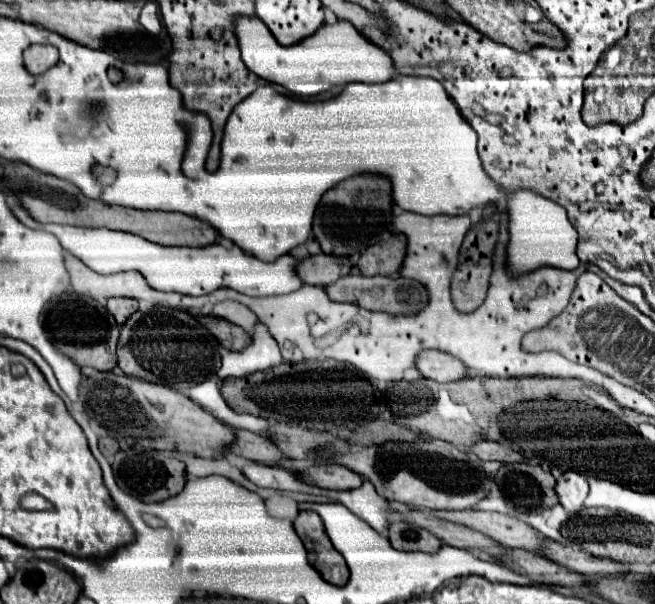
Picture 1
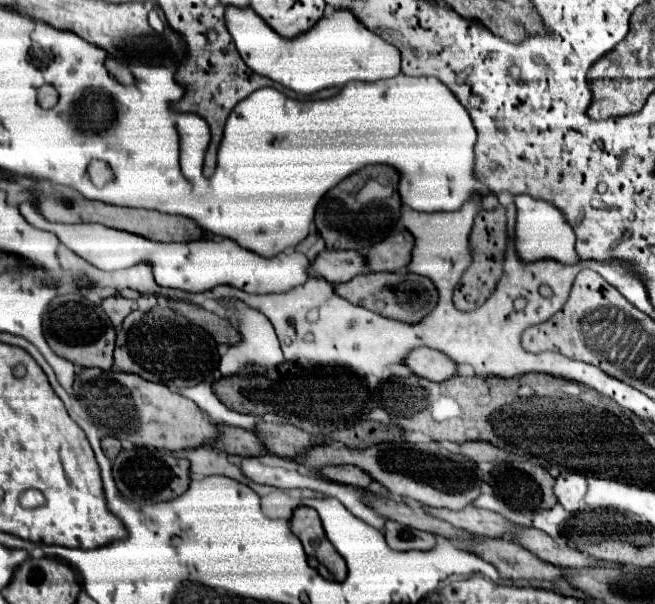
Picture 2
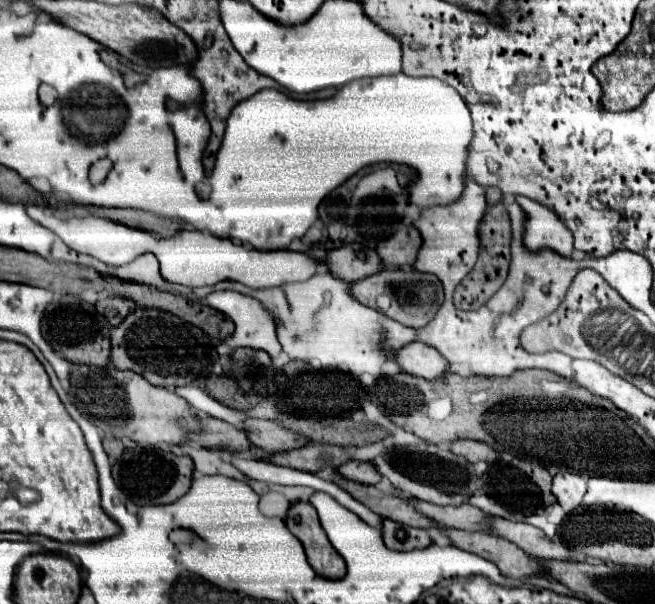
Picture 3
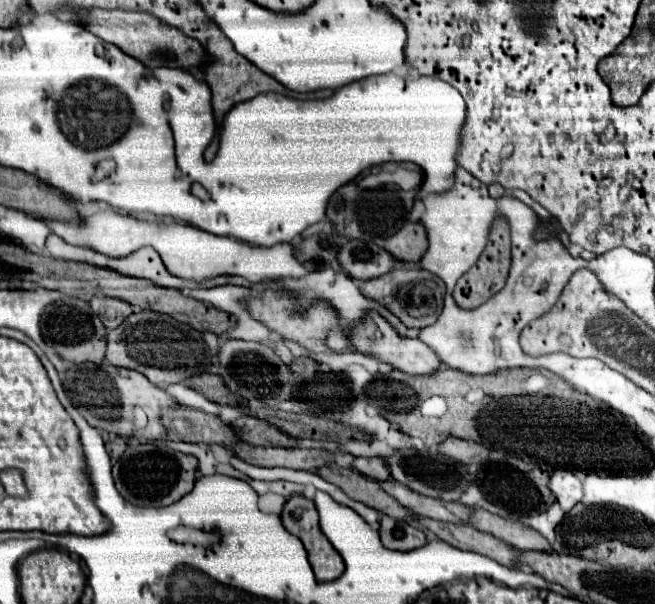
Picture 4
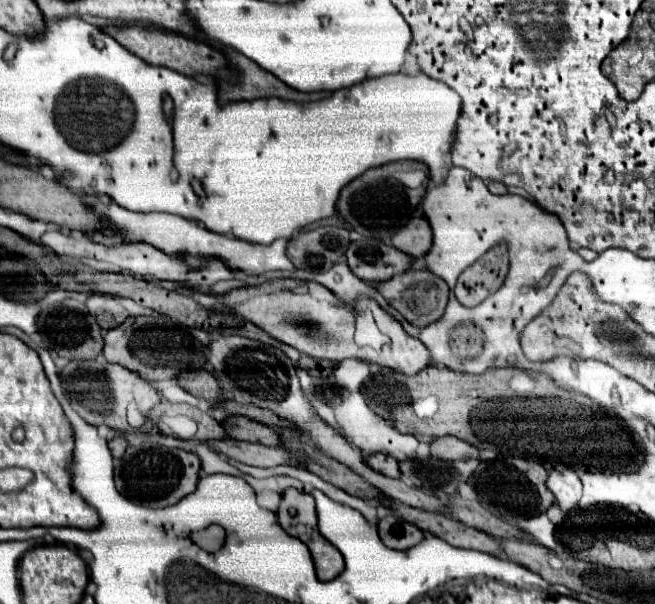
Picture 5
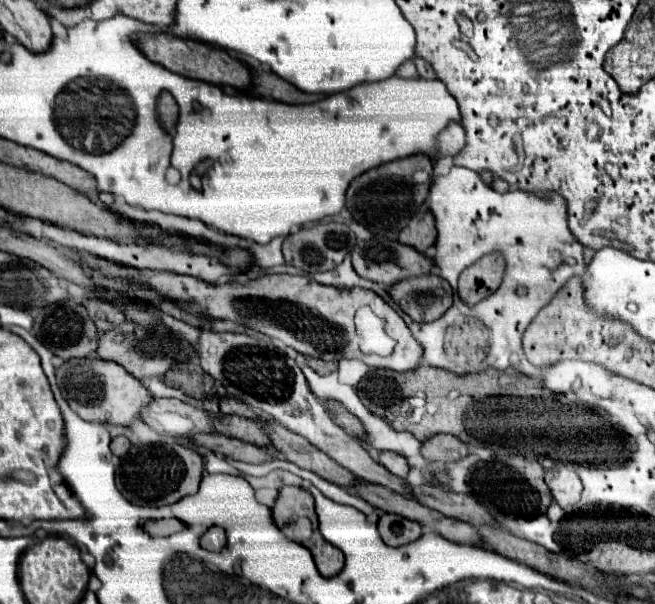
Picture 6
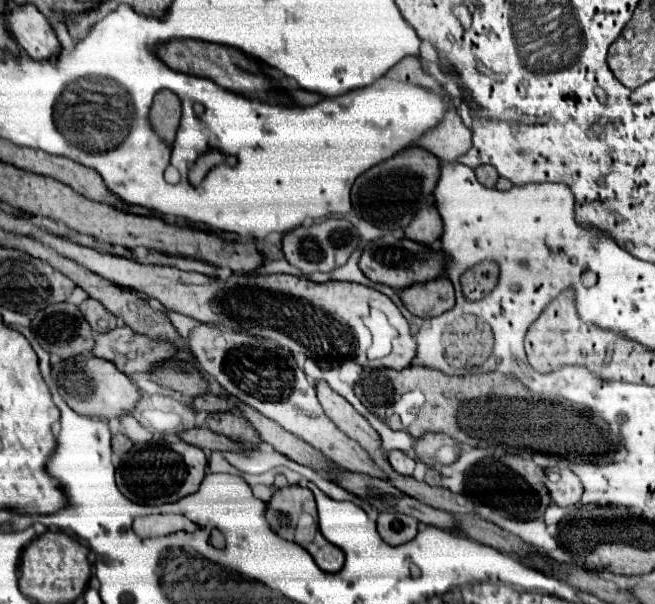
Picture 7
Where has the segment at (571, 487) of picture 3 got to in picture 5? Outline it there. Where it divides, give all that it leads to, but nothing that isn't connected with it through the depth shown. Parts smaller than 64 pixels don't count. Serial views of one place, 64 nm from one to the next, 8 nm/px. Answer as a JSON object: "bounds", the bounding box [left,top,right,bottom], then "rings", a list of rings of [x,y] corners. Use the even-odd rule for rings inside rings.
{"bounds":[548,464,582,512],"rings":[[[558,464],[548,478],[548,488],[550,492],[556,496],[562,512],[570,512],[572,508],[576,508],[580,496],[582,496],[582,482],[576,476],[576,472],[564,464]]]}

